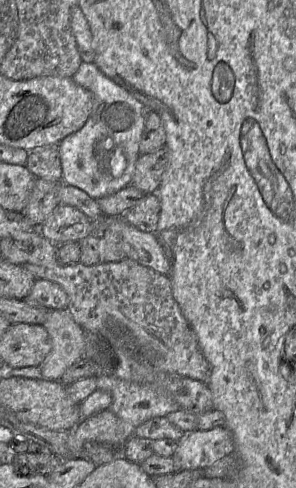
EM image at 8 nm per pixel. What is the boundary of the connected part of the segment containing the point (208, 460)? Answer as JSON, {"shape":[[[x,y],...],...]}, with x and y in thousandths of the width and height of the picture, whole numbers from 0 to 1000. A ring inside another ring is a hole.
{"shape":[[[760,873],[622,885],[581,934],[595,965],[689,963],[791,928],[780,883]]]}

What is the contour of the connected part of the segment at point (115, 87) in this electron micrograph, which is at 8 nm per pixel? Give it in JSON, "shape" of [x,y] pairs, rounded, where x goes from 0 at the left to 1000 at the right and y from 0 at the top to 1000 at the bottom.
{"shape":[[[277,125],[240,160],[307,189],[318,217],[280,260],[199,295],[209,373],[267,385],[328,410],[439,379],[473,318],[470,291],[490,246],[510,225],[419,178],[351,154],[318,127]]]}

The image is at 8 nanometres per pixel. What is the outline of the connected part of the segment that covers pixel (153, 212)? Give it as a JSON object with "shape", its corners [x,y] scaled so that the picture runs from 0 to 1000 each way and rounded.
{"shape":[[[527,395],[490,398],[456,420],[426,430],[412,447],[443,463],[524,475],[541,439],[541,414]]]}

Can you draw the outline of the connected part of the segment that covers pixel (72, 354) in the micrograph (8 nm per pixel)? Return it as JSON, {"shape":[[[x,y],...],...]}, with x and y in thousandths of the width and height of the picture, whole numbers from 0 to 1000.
{"shape":[[[223,631],[169,635],[142,666],[172,693],[176,713],[132,750],[139,766],[159,779],[203,779],[216,762],[280,732],[287,678]]]}

